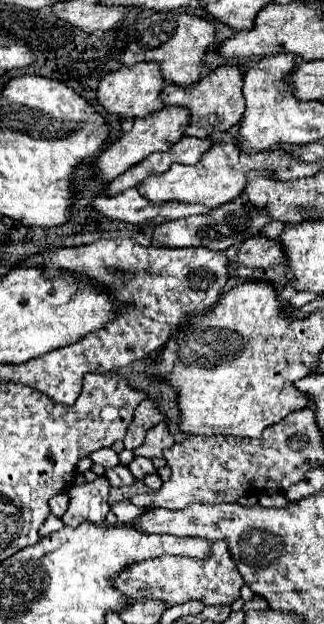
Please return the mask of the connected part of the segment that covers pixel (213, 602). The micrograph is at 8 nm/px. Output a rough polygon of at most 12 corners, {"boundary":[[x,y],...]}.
{"boundary":[[225,542],[209,560],[153,558],[117,578],[131,602],[233,604],[243,578]]}

